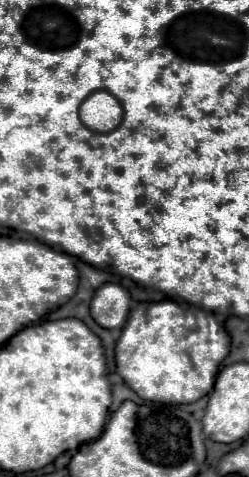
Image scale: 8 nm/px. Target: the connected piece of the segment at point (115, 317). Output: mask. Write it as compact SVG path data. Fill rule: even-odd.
M105 283L97 289L91 301L91 317L105 329L123 327L129 315L131 295L127 289L115 283Z

